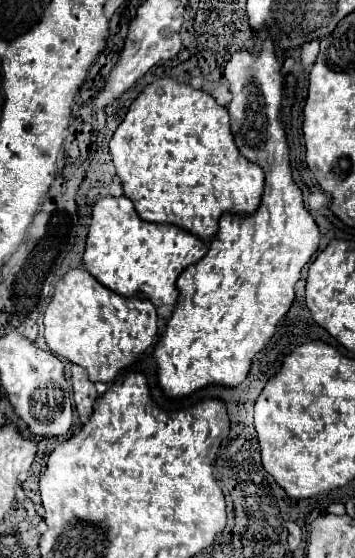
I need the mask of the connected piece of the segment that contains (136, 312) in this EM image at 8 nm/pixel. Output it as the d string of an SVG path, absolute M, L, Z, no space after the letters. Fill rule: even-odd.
M77 267L77 269L69 269L55 285L55 293L51 303L47 305L45 317L43 317L43 325L45 325L45 341L47 347L57 355L63 357L71 363L81 365L93 383L103 381L109 383L117 377L117 373L125 367L129 367L137 355L141 355L147 347L151 347L155 335L157 335L157 311L155 305L149 299L141 299L139 295L133 297L123 297L111 289L107 289L105 285L101 285L89 271Z

